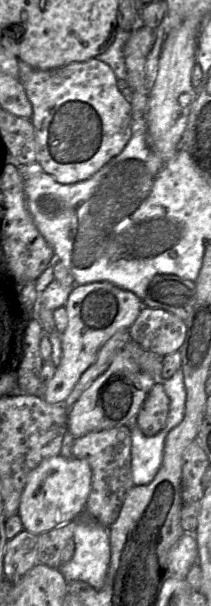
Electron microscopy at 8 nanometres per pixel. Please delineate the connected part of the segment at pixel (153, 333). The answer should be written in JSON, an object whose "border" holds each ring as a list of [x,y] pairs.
{"border":[[[143,306],[129,328],[131,340],[165,356],[178,351],[186,336],[186,323],[163,309]]]}

